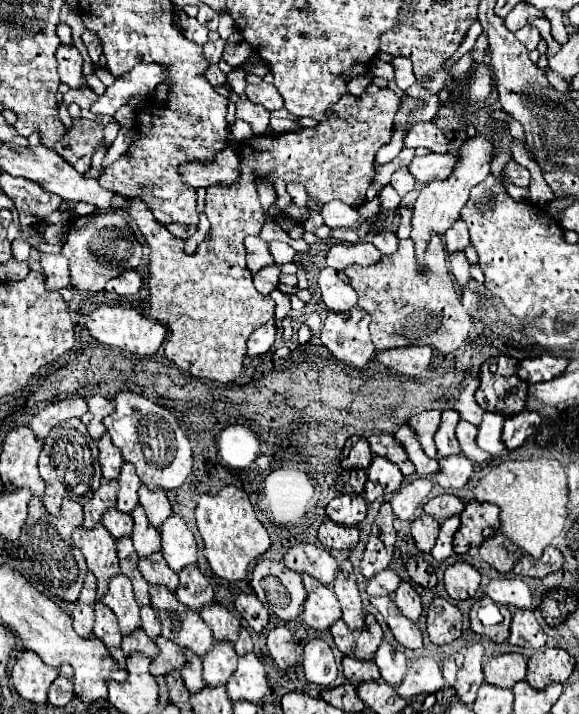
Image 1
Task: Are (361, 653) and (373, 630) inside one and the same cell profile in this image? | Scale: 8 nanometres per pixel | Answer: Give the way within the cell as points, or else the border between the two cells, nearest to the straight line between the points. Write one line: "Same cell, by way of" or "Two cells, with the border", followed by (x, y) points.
Same cell, by way of (372, 644)

